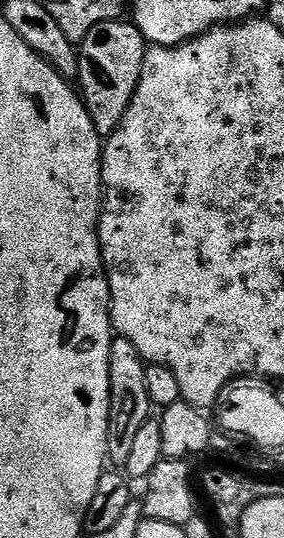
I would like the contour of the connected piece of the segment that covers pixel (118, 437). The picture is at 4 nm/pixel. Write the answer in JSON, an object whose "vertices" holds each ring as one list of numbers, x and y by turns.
{"vertices":[[119,337,113,338,110,349,110,389,112,390,112,408,108,414,108,457,107,462,113,468,123,469,130,457,133,442,137,434,146,425,154,408,150,393,146,393,146,364,140,358,138,349,130,341]]}

